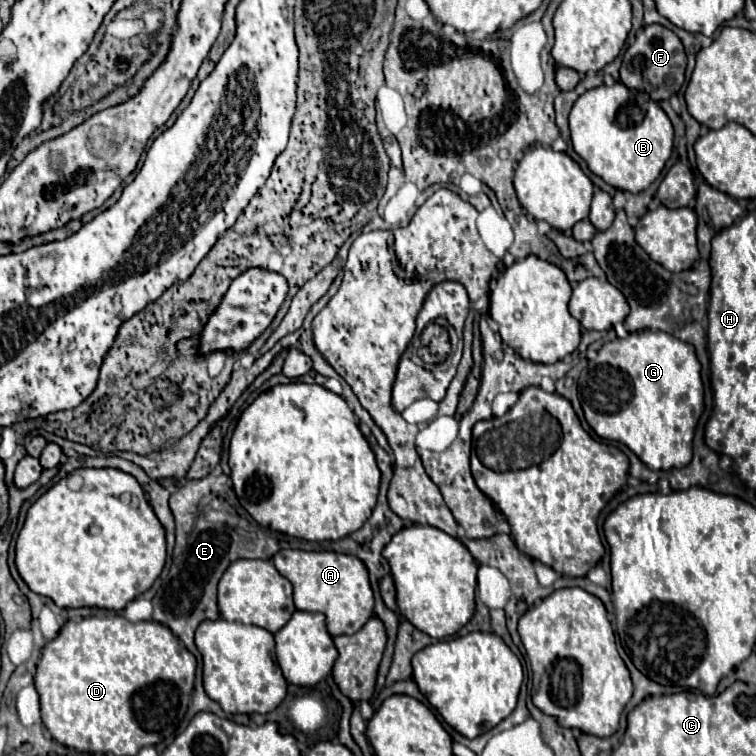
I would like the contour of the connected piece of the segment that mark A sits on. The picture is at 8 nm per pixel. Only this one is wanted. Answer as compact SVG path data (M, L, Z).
M279 550L273 564L281 576L293 584L293 600L297 610L321 612L327 618L331 636L355 634L373 616L373 590L369 572L363 562L351 554L337 552L305 552L305 550Z

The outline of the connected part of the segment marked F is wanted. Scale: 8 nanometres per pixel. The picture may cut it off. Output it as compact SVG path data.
M649 24L637 30L635 42L625 50L621 62L621 82L647 92L655 102L669 100L685 82L685 50L681 40L661 24Z

